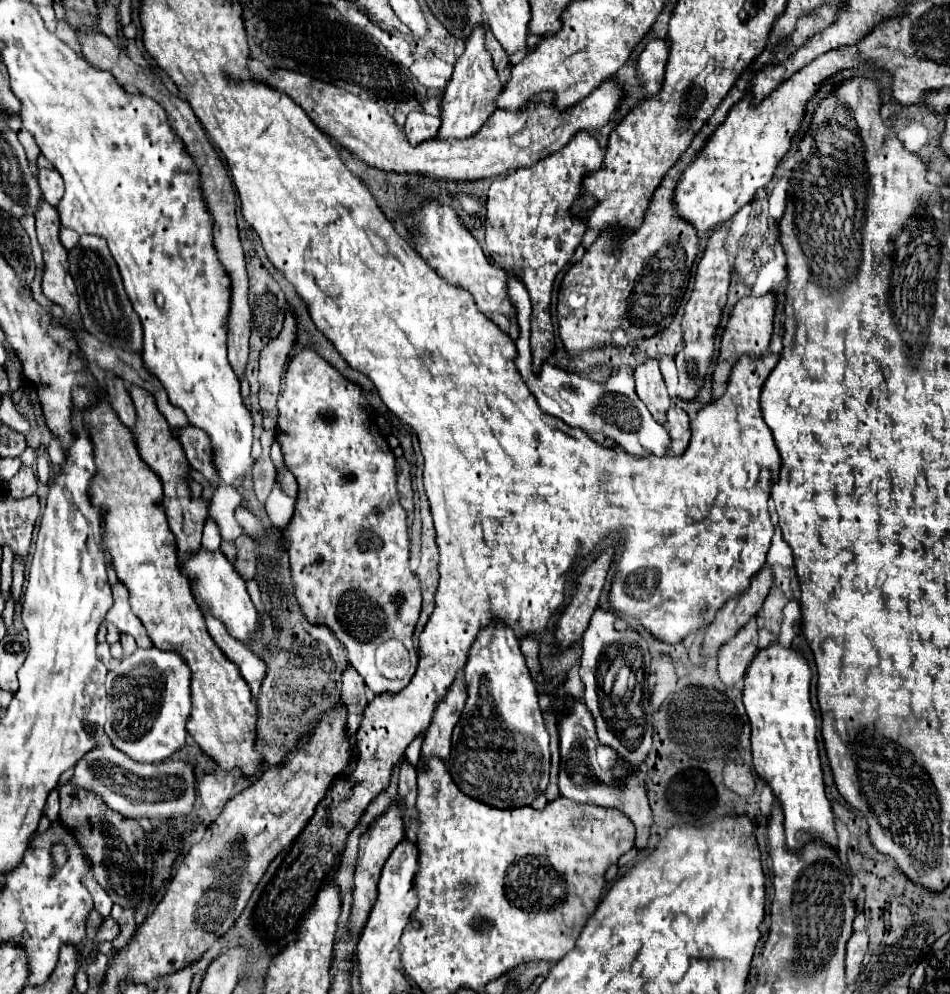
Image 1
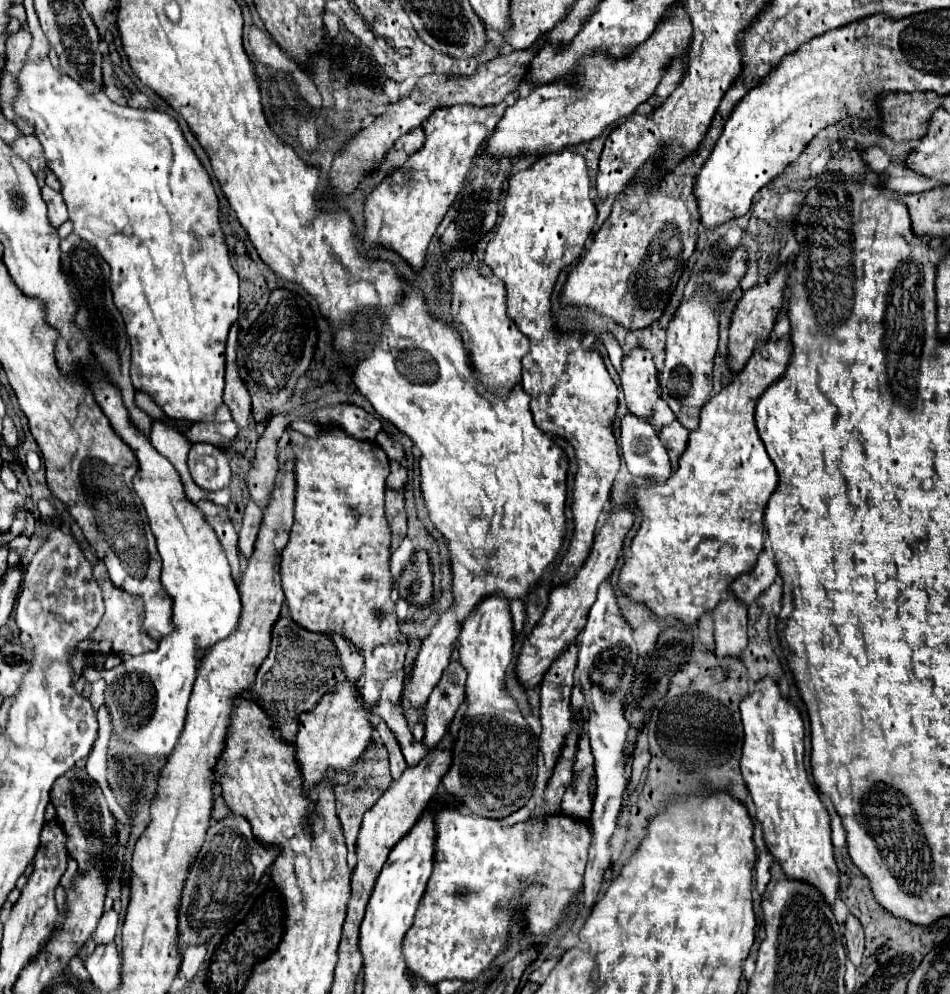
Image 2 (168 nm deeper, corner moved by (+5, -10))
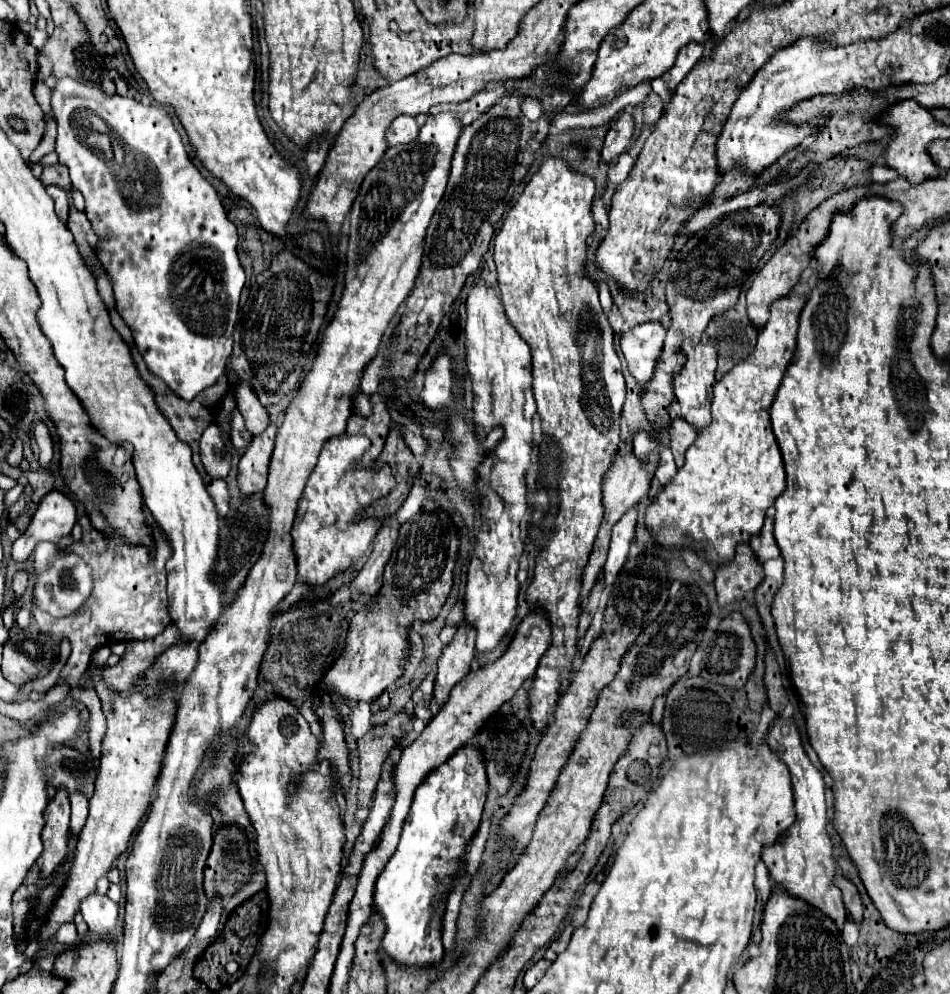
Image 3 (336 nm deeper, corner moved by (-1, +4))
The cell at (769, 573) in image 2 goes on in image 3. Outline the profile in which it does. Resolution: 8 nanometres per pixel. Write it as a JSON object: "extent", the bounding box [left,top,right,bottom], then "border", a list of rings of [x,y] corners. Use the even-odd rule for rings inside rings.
{"extent":[750,510,780,562],"border":[[[772,510],[766,516],[764,528],[756,536],[750,538],[750,546],[756,552],[760,562],[766,562],[770,558],[778,558],[780,556],[780,548],[778,548],[778,544],[774,540],[774,516],[772,516]]]}

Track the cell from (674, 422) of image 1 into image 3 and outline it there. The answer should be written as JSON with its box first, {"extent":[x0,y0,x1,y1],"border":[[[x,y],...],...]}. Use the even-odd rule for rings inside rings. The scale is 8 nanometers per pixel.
{"extent":[668,418,696,468],"border":[[[676,418],[676,420],[672,420],[668,432],[670,432],[670,450],[676,458],[676,466],[682,468],[684,466],[684,452],[696,440],[696,430],[686,420]]]}

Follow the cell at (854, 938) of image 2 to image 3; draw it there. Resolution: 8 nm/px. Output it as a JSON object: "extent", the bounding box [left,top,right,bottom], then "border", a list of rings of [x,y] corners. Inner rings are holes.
{"extent":[836,872,862,922],"border":[[[840,872],[836,874],[836,886],[842,890],[842,898],[844,898],[844,906],[848,908],[848,912],[852,914],[854,922],[862,920],[862,902],[860,902],[860,894],[856,890],[856,886],[846,880]]]}

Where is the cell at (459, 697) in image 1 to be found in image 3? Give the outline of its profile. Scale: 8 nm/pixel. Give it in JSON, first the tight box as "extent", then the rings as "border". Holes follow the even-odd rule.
{"extent":[434,620,474,706],"border":[[[464,620],[458,626],[452,642],[442,648],[434,684],[434,696],[440,706],[444,706],[448,700],[450,690],[470,672],[470,660],[474,658],[474,640],[474,630]]]}

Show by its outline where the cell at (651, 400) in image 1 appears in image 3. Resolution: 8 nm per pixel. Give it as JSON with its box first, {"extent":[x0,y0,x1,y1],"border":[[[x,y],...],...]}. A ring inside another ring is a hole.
{"extent":[620,322,666,386],"border":[[[644,322],[622,332],[620,348],[632,376],[644,386],[652,380],[654,364],[662,352],[666,330],[662,322]]]}

